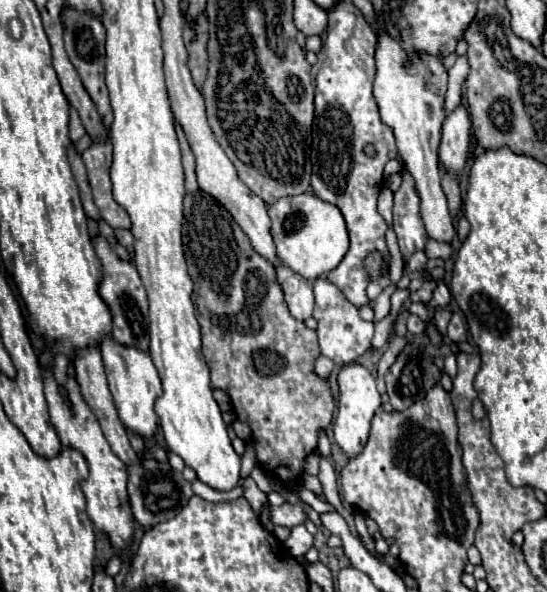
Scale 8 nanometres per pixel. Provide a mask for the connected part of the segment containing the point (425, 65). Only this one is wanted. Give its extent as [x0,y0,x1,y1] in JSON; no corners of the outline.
[374,32,456,242]

